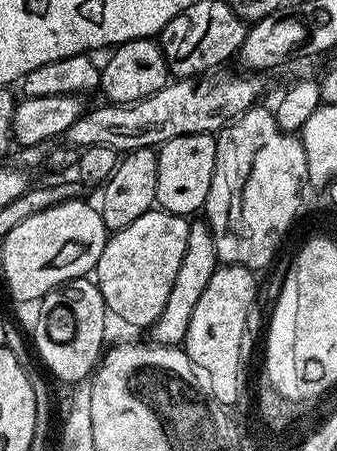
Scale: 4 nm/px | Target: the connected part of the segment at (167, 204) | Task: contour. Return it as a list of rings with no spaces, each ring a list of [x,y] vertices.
[[[193,134],[192,136],[176,136],[176,140],[168,140],[157,147],[158,163],[156,164],[156,203],[169,214],[194,216],[203,209],[208,196],[208,188],[212,184],[212,172],[216,168],[216,138],[213,134]]]

